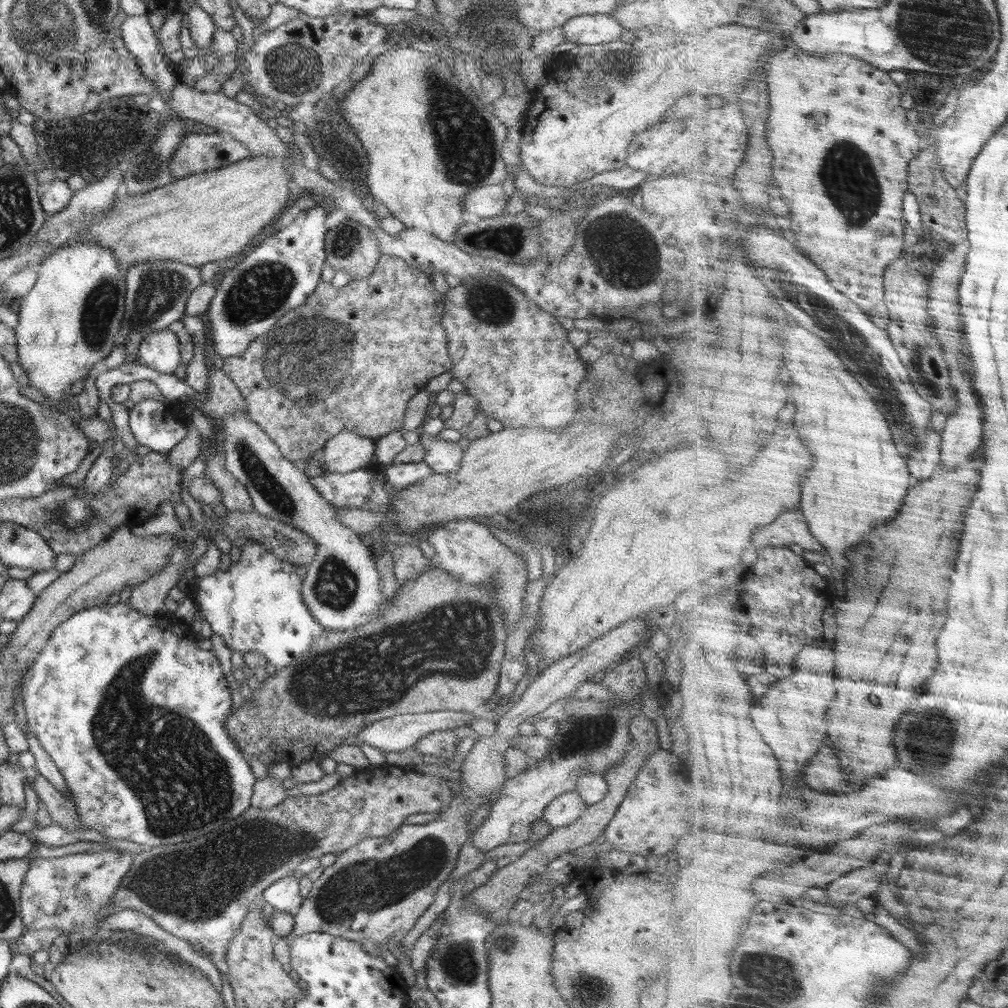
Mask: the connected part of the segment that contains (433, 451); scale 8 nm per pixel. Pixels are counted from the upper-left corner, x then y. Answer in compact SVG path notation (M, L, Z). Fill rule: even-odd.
M419 433L419 438L426 449L423 461L434 473L450 476L458 470L463 455L458 443L440 440L437 435L428 433Z

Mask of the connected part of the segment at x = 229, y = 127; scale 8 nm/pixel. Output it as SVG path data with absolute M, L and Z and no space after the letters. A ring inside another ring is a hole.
M178 83L171 92L171 99L167 102L175 112L186 119L201 122L209 127L218 130L218 134L226 135L229 138L241 142L250 152L250 157L260 157L260 154L272 159L284 157L287 154L287 145L282 142L280 137L272 129L268 121L263 121L247 105L241 104L236 99L228 98L218 92L201 92Z

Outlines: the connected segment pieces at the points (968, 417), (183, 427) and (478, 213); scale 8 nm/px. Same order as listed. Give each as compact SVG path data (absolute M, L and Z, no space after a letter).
M981 403L978 407L961 404L957 407L955 413L952 413L947 419L946 427L943 430L942 454L943 464L947 469L958 468L964 462L972 458L972 454L984 444L985 438L985 412Z
M144 399L129 411L131 434L140 446L148 446L154 452L168 452L176 447L187 435L188 426L182 419L182 409L177 408L175 401L165 405L156 399Z
M508 184L490 185L472 190L464 198L462 217L466 223L477 224L484 218L504 213L510 196Z

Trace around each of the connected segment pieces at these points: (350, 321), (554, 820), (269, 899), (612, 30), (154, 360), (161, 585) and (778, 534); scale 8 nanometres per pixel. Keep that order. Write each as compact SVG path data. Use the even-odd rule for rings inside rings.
M382 254L375 269L366 279L352 279L341 288L334 287L331 283L321 280L310 294L310 298L306 300L306 304L284 313L265 335L259 336L256 341L250 343L249 347L240 356L226 357L222 370L233 380L241 395L246 399L249 417L263 428L263 431L270 437L270 441L273 441L274 445L278 447L282 456L296 465L302 466L307 460L318 458L330 437L342 431L352 431L370 439L386 436L393 430L404 430L403 420L410 398L418 391L424 390L431 378L440 376L443 372L448 372L454 365L451 364L446 333L441 325L441 318L444 313L442 300L444 299L442 299L441 292L434 288L432 279L426 271L420 267L410 266L405 260L396 256ZM272 362L276 362L276 368L280 366L282 370L278 370L274 374L272 372Z
M576 790L565 792L546 805L543 819L554 829L564 827L573 823L588 806Z
M293 873L277 880L263 892L261 901L268 909L278 909L295 915L303 904L300 894L299 875Z
M609 14L580 15L562 26L565 40L578 45L597 45L618 40L626 30Z
M169 329L151 332L139 342L137 356L140 362L162 374L173 374L182 363L180 343Z
M170 562L164 570L160 571L160 574L132 588L129 605L146 616L154 617L160 614L164 599L171 588L179 586L186 577L185 568L187 565Z
M798 507L785 510L774 524L757 528L752 544L758 551L770 545L803 547L817 553L826 550L814 536L803 509Z

